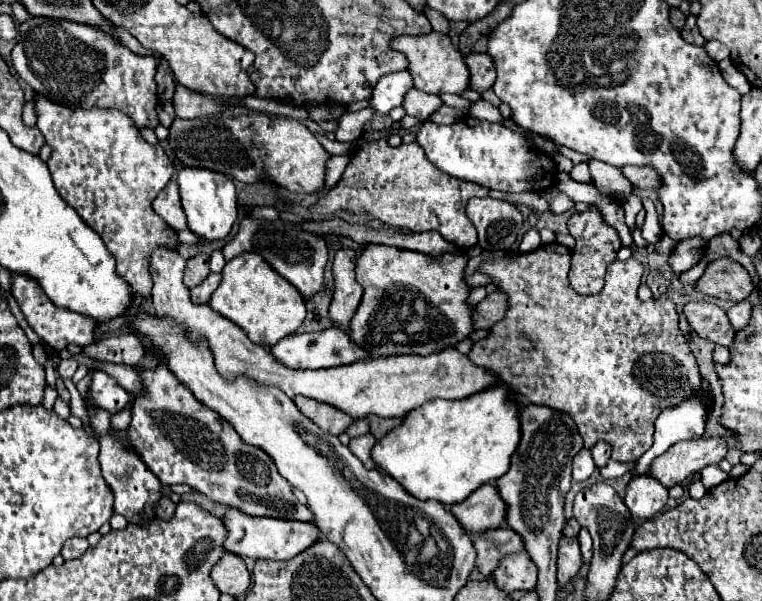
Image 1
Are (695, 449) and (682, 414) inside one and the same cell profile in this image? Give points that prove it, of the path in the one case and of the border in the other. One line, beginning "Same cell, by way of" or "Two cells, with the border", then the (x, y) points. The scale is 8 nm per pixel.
Two cells, with the border (649, 474), (653, 461), (657, 457), (664, 455), (665, 451), (668, 451), (675, 443), (698, 439), (705, 434)

